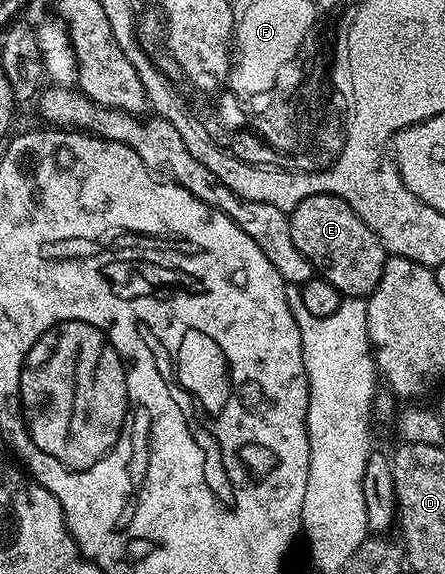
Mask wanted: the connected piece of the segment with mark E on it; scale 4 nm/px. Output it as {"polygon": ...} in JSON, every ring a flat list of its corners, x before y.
{"polygon":[[335,195,304,197,289,216,292,242,321,278,331,283,343,297,370,295,381,279,388,253,369,222,360,218,348,201]]}

